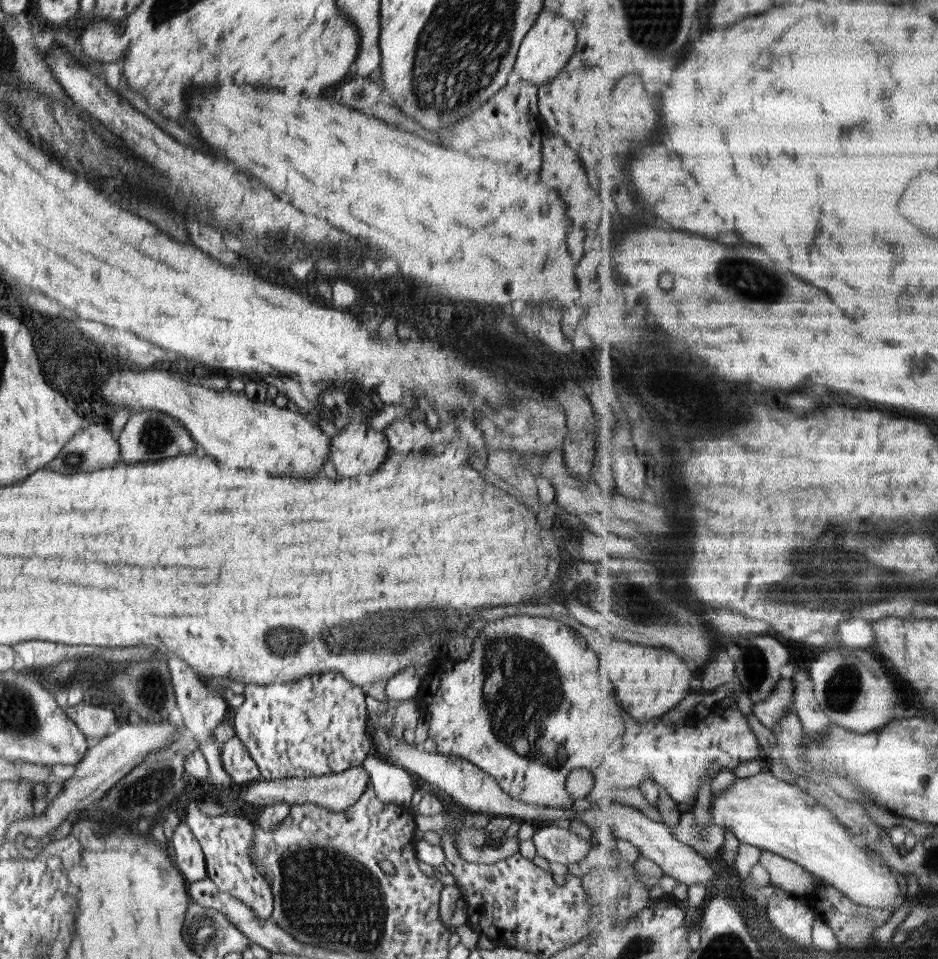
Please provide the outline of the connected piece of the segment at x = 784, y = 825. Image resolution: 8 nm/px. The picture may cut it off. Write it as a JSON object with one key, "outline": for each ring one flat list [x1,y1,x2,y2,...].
{"outline":[[768,769,751,777,737,778,728,790,715,792,713,822,733,830,745,843,760,846,799,862,814,874,841,888,860,904,896,911,908,898,908,876,888,866,875,850,867,846,862,835,858,835,848,824,842,822,827,806,820,804,818,799,812,797,799,783,790,784,780,780]]}

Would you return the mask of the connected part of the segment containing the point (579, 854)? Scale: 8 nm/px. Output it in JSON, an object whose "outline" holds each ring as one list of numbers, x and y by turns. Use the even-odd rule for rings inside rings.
{"outline":[[550,824,540,826,531,839,538,856,549,862,562,862,564,865,580,862,592,849,581,836]]}

